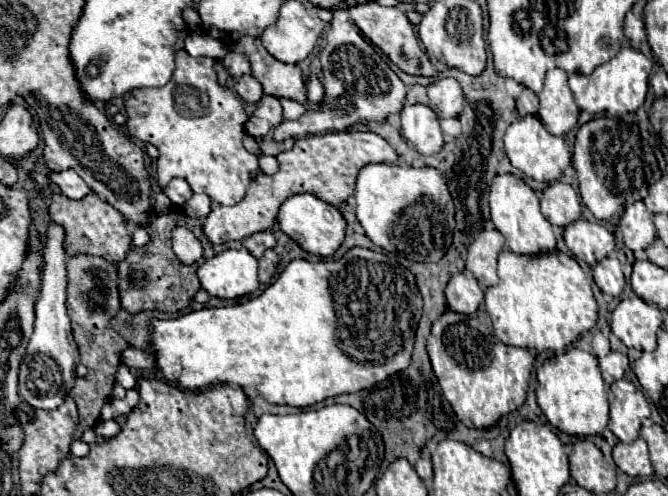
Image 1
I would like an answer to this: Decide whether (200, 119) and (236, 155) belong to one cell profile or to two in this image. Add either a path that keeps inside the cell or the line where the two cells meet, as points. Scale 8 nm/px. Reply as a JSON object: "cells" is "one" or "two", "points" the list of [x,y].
{"cells":"one","points":[[213,142]]}

